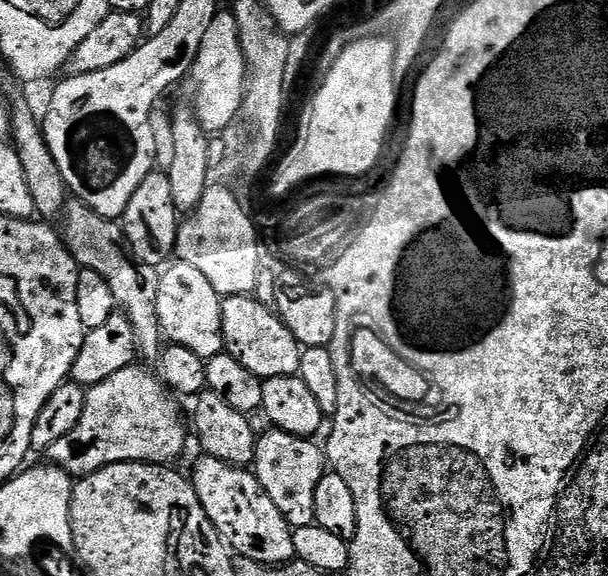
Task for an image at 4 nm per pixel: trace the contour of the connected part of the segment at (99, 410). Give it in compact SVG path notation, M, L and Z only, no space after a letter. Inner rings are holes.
M133 364L122 368L122 372L114 372L114 376L102 380L102 384L87 387L78 428L73 428L68 435L62 436L62 440L50 444L46 452L47 461L76 480L119 462L175 463L172 461L184 450L184 418L168 386L153 374L143 370L140 364Z

